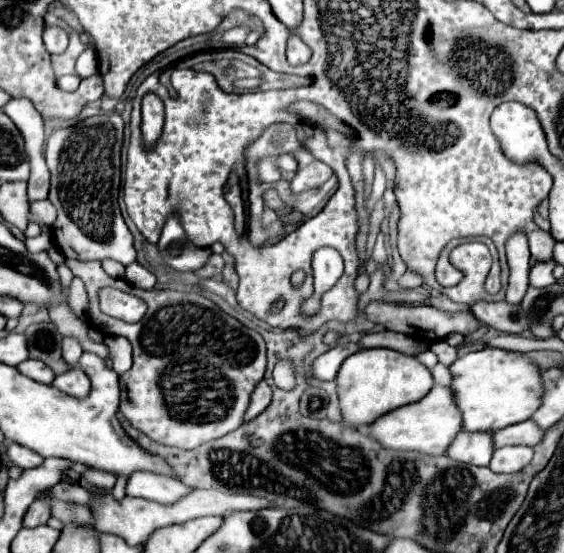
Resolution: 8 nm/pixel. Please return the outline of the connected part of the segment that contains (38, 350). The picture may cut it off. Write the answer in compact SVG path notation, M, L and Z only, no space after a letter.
M39 323L31 325L27 331L27 341L29 341L29 355L31 359L41 359L47 363L57 375L73 369L69 363L65 363L61 355L61 335L57 333L57 327L53 323Z

